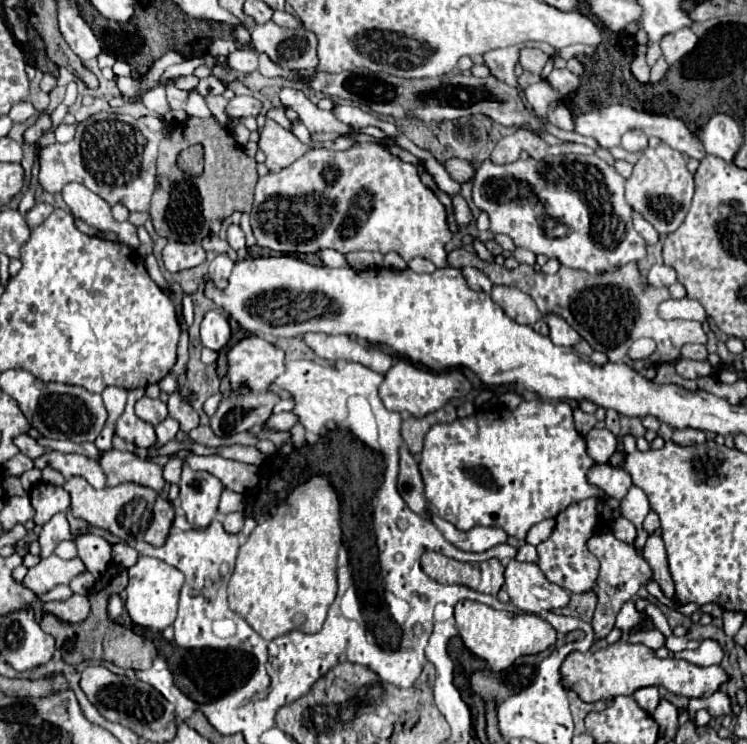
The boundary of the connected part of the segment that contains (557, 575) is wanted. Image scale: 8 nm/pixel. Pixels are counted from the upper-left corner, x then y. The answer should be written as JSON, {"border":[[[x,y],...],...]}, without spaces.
{"border":[[[589,497],[589,499],[583,499],[575,505],[569,505],[563,513],[559,513],[555,517],[555,529],[549,535],[549,539],[545,539],[537,545],[537,555],[539,555],[537,565],[543,571],[543,575],[551,583],[567,589],[569,593],[591,591],[595,587],[595,581],[599,575],[599,561],[587,549],[587,541],[603,529],[601,527],[603,517],[599,517],[597,503],[599,503],[597,497]]]}

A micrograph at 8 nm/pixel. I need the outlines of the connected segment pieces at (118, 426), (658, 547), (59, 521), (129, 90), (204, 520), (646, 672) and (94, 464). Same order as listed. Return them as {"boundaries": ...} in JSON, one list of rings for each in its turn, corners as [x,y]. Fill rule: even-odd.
{"boundaries":[[[[131,389],[131,391],[129,391],[125,411],[123,411],[123,415],[117,419],[117,423],[115,423],[115,435],[123,437],[123,439],[129,441],[129,443],[131,443],[131,439],[133,439],[133,443],[135,443],[137,447],[151,447],[151,445],[155,443],[155,429],[153,429],[149,423],[141,421],[141,419],[135,415],[135,411],[133,411],[137,399],[141,399],[143,395],[145,395],[145,389]]],[[[651,533],[647,537],[647,541],[645,541],[645,547],[641,549],[641,555],[651,565],[653,581],[657,581],[659,587],[663,589],[663,593],[671,599],[675,595],[675,585],[673,585],[671,575],[669,575],[669,569],[667,569],[667,555],[665,555],[665,545],[663,545],[661,535]]],[[[57,513],[51,517],[49,523],[43,525],[41,533],[39,533],[39,545],[41,545],[41,553],[38,555],[29,554],[29,559],[24,559],[23,565],[27,568],[35,566],[41,559],[49,557],[57,543],[65,541],[65,539],[71,539],[71,533],[69,533],[69,523],[65,519],[65,513]]],[[[117,77],[117,87],[121,93],[125,93],[129,97],[133,97],[139,91],[139,83],[131,77]]],[[[183,465],[183,475],[179,481],[179,499],[181,509],[185,511],[187,521],[193,527],[205,529],[213,521],[221,491],[223,485],[215,477],[211,477],[209,473],[191,471],[187,465]]],[[[617,641],[605,649],[599,649],[595,653],[571,653],[561,667],[563,683],[571,691],[575,691],[583,701],[593,703],[599,699],[613,699],[615,695],[633,695],[635,689],[647,687],[647,685],[663,685],[675,695],[685,697],[699,697],[707,699],[711,697],[723,683],[729,681],[727,671],[723,671],[719,665],[699,667],[691,665],[683,659],[657,659],[653,651],[645,645],[629,645],[625,641]]],[[[45,451],[43,457],[35,459],[35,467],[37,469],[45,469],[45,467],[53,467],[57,469],[65,479],[81,475],[89,481],[89,485],[93,485],[95,489],[103,489],[105,487],[105,473],[99,465],[99,461],[85,457],[85,455],[65,455],[59,451]]]]}

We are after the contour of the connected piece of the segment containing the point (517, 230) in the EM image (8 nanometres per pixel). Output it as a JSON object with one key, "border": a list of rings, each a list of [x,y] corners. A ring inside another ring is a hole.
{"border":[[[557,155],[539,161],[529,157],[527,161],[519,159],[509,165],[495,165],[487,159],[473,179],[473,203],[489,215],[493,233],[509,235],[517,247],[525,247],[535,255],[555,257],[571,269],[605,273],[645,257],[647,243],[633,229],[631,207],[623,189],[625,179],[597,155]]]}

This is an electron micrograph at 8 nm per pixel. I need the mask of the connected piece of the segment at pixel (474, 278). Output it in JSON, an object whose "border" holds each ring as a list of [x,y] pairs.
{"border":[[[465,267],[463,269],[463,275],[465,275],[465,279],[467,279],[467,283],[469,283],[469,287],[471,289],[475,289],[475,291],[491,291],[491,287],[493,287],[493,283],[479,271],[479,269],[473,269],[473,267]]]}

